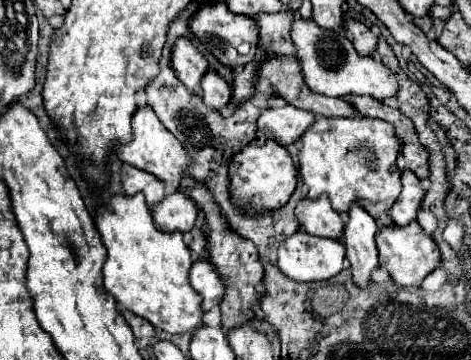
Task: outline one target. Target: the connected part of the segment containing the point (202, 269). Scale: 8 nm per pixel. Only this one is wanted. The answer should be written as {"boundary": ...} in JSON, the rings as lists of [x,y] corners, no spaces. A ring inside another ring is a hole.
{"boundary":[[[205,259],[193,263],[189,271],[189,283],[203,297],[203,303],[201,303],[203,311],[209,311],[217,301],[221,301],[223,291],[225,291],[221,277],[213,269],[213,265]]]}

